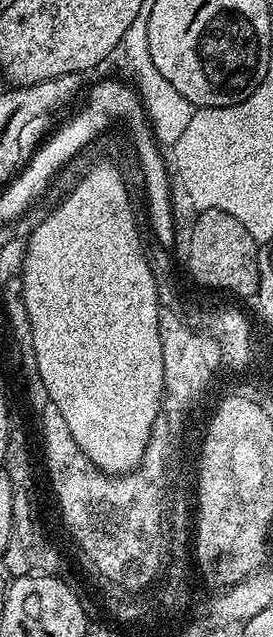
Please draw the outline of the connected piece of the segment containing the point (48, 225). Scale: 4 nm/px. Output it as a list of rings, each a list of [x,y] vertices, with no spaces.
[[[104,160],[98,163],[97,166],[92,168],[91,172],[88,172],[81,183],[78,184],[69,193],[64,195],[61,203],[54,205],[50,209],[49,215],[43,224],[39,224],[37,228],[28,235],[28,246],[25,252],[24,266],[20,272],[20,280],[23,284],[23,296],[25,297],[25,303],[27,304],[27,316],[31,320],[31,336],[35,340],[35,356],[34,360],[38,364],[39,376],[42,377],[43,387],[46,388],[46,396],[49,402],[54,402],[58,406],[59,412],[63,412],[63,420],[67,420],[67,428],[71,428],[71,436],[75,440],[75,444],[79,444],[79,448],[83,448],[83,452],[88,456],[91,461],[95,463],[100,470],[104,470],[107,474],[126,474],[129,471],[136,468],[143,460],[144,450],[147,448],[149,437],[152,434],[153,421],[155,421],[158,412],[160,411],[162,394],[165,393],[164,388],[164,372],[163,372],[163,344],[161,343],[161,333],[159,332],[159,316],[163,309],[162,303],[157,303],[157,293],[159,293],[159,287],[156,284],[155,276],[151,274],[151,268],[148,267],[148,256],[146,254],[146,243],[141,243],[141,230],[137,227],[139,224],[138,211],[135,206],[129,203],[130,187],[127,185],[120,169],[116,165],[110,163],[109,160]]]

